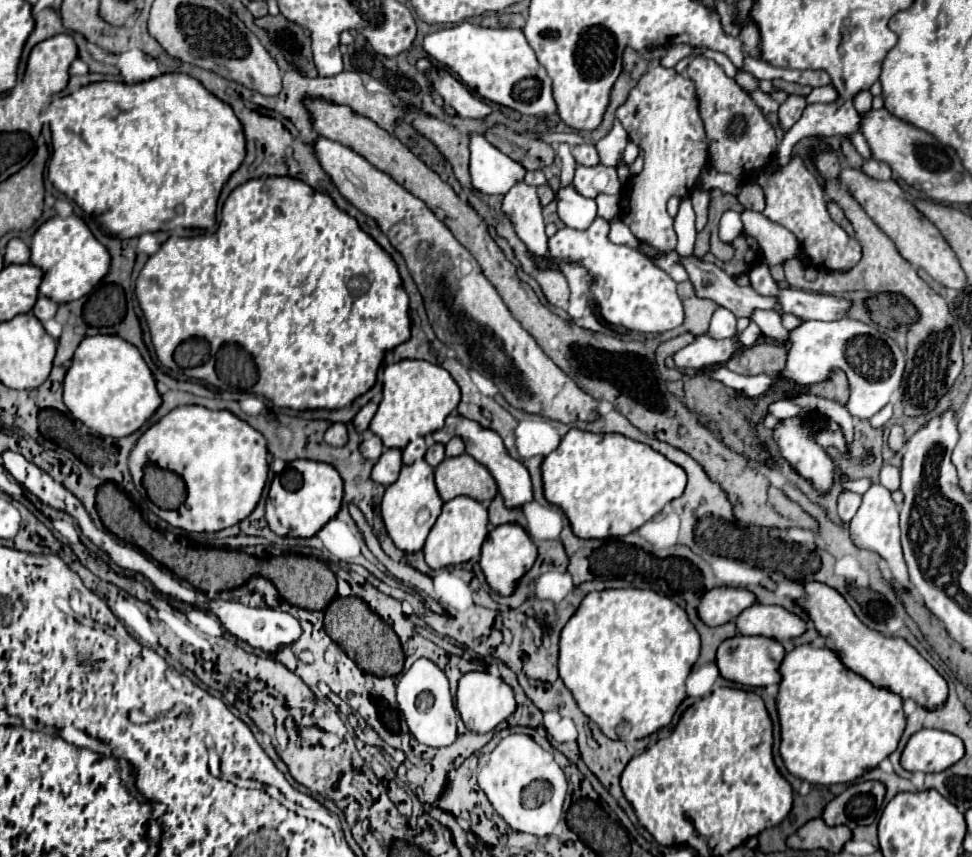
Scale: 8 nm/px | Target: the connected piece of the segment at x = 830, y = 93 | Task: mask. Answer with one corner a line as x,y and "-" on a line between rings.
828,85
828,87
818,87
812,89
812,93
806,97
808,103
832,103
836,101
836,91

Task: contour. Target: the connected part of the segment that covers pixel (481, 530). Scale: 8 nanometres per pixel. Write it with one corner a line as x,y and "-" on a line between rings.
456,497
442,507
442,515
438,517
436,525
432,527
426,545
424,545
424,557
426,563
432,569
442,569
448,565
466,563
480,555
480,547
488,535
488,511
482,503
470,497

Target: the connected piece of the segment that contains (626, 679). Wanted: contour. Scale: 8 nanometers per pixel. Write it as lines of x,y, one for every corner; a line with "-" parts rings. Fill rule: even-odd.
604,589
604,591
588,593
584,597
580,609
576,611
576,615
564,625
562,635
560,635
560,663
558,663
558,667
560,667
560,679
564,681
564,685
574,695
580,711
588,719
592,719
606,737
610,737
610,739
626,739
628,733
632,733
632,739
644,739
644,737
656,733
658,729
666,727
672,721
678,705
686,699
686,677
688,677
692,665
696,663
698,655
700,655
698,631
694,629
694,625
690,623
686,611
678,603
674,603
672,599
668,599
664,595
658,595
658,593
650,591
650,589

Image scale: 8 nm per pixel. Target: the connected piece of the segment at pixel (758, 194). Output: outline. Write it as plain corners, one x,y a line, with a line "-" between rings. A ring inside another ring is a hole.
746,183
742,191
738,193
738,201
752,211
762,211
764,209
764,191
756,183

